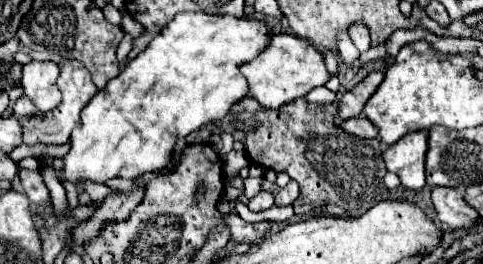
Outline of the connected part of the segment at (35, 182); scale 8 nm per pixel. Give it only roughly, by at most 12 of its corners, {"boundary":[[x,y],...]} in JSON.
{"boundary":[[20,169],[20,181],[32,205],[50,201],[40,171]]}

